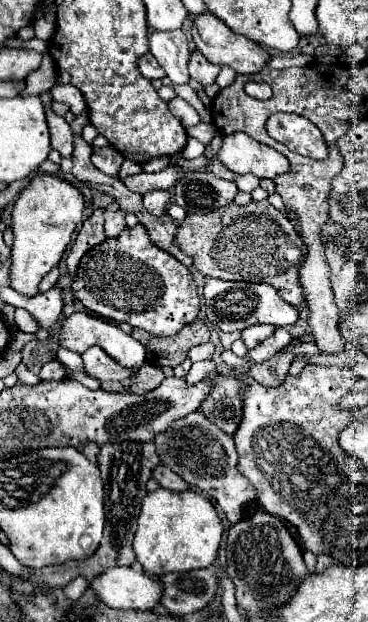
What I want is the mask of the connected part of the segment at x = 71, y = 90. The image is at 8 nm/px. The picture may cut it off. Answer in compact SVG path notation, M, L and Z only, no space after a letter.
M55 70L55 84L53 84L53 88L49 90L51 96L53 96L53 100L69 104L69 106L71 106L71 112L73 112L75 116L79 116L79 114L85 110L83 94L81 94L73 84L61 84L59 78L61 78L59 72Z

